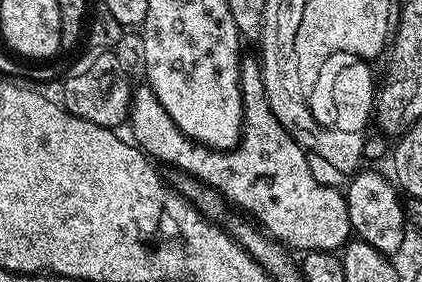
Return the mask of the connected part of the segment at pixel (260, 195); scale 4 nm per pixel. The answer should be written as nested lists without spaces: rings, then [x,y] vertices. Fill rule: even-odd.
[[[245,55],[240,62],[240,89],[242,90],[242,110],[244,111],[244,125],[240,131],[240,141],[236,147],[228,152],[216,152],[212,148],[202,146],[194,142],[190,137],[182,134],[178,126],[174,126],[174,120],[166,110],[162,110],[162,102],[154,94],[154,90],[147,82],[141,83],[132,94],[132,136],[137,148],[147,154],[153,161],[161,165],[173,164],[176,172],[191,176],[207,187],[221,193],[229,205],[237,204],[241,213],[247,214],[273,238],[287,245],[289,249],[306,252],[330,252],[335,253],[343,249],[353,235],[348,202],[345,193],[339,188],[322,186],[310,174],[310,166],[305,149],[300,147],[288,131],[274,118],[274,110],[270,110],[270,102],[266,98],[266,86],[262,78],[260,61],[255,55]]]

